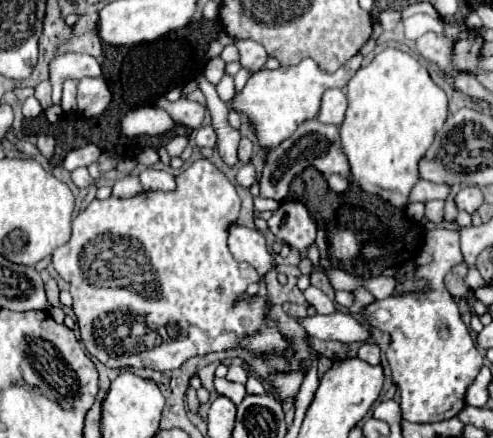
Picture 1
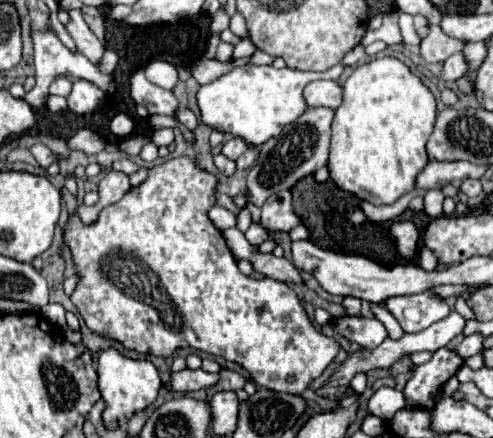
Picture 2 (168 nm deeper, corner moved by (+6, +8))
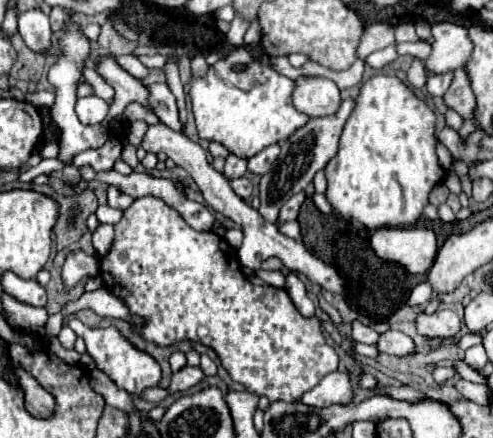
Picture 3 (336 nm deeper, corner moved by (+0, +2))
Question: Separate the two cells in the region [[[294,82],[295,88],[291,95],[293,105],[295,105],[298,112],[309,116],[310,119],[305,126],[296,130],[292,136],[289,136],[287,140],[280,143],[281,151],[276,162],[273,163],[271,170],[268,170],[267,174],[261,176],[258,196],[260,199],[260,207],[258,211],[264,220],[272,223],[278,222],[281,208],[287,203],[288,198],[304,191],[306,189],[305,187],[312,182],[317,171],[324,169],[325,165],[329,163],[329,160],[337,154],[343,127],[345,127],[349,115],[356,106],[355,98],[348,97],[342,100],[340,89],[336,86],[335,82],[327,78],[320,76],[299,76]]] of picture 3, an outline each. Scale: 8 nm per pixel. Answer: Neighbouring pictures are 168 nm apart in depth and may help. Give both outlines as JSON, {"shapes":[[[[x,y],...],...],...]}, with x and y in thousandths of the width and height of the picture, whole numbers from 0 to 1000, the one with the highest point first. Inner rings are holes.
{"shapes":[[[[606,174],[596,187],[590,226],[604,256],[629,272],[684,256],[694,226],[680,187],[649,174]]],[[[706,221],[692,231],[680,260],[627,272],[619,288],[568,326],[570,345],[560,370],[542,397],[529,402],[525,420],[527,473],[523,482],[535,502],[562,509],[570,475],[582,463],[584,452],[617,436],[643,390],[657,386],[667,365],[684,352],[696,290],[720,242],[722,226]]]]}

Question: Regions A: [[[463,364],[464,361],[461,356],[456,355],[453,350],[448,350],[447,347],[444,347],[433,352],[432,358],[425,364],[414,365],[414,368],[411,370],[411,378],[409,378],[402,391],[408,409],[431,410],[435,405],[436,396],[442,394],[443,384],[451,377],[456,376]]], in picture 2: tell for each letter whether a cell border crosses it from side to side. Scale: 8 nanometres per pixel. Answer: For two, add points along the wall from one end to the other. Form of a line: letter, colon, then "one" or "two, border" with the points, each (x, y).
A: one

